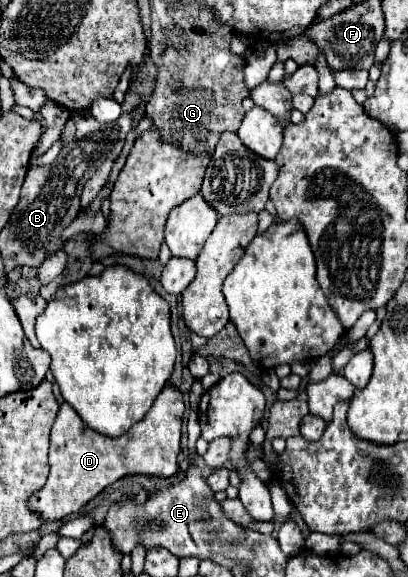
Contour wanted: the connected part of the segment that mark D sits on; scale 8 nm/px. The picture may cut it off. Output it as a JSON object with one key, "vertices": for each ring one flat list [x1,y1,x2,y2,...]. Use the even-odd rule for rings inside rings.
{"vertices":[[167,385,155,399,149,413,135,423,123,437,105,437,89,429,75,413,69,403,63,403,51,429,51,451,49,451,49,479,47,483,29,497,29,511,37,513,41,521,59,521,67,515,77,513,87,501,101,493,107,485,115,483,125,475,145,473,155,477,169,477,177,473,179,439,183,425,183,395]]}

